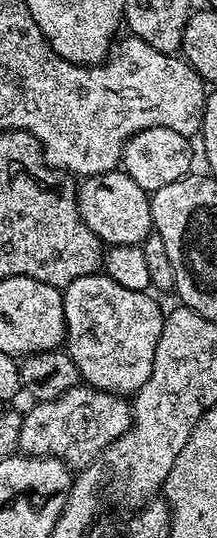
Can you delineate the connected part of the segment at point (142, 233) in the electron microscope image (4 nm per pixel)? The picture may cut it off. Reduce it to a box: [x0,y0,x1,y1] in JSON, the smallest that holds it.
[77,171,153,245]

